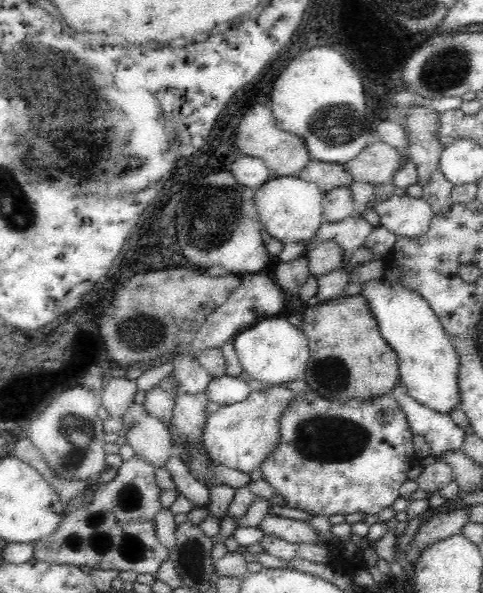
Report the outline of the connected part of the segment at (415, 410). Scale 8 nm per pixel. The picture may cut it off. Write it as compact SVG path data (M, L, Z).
M400 380L394 385L391 394L402 407L412 434L424 436L433 456L442 456L442 452L448 450L460 450L466 431L456 425L450 415L440 414L414 400L408 394L408 387Z

